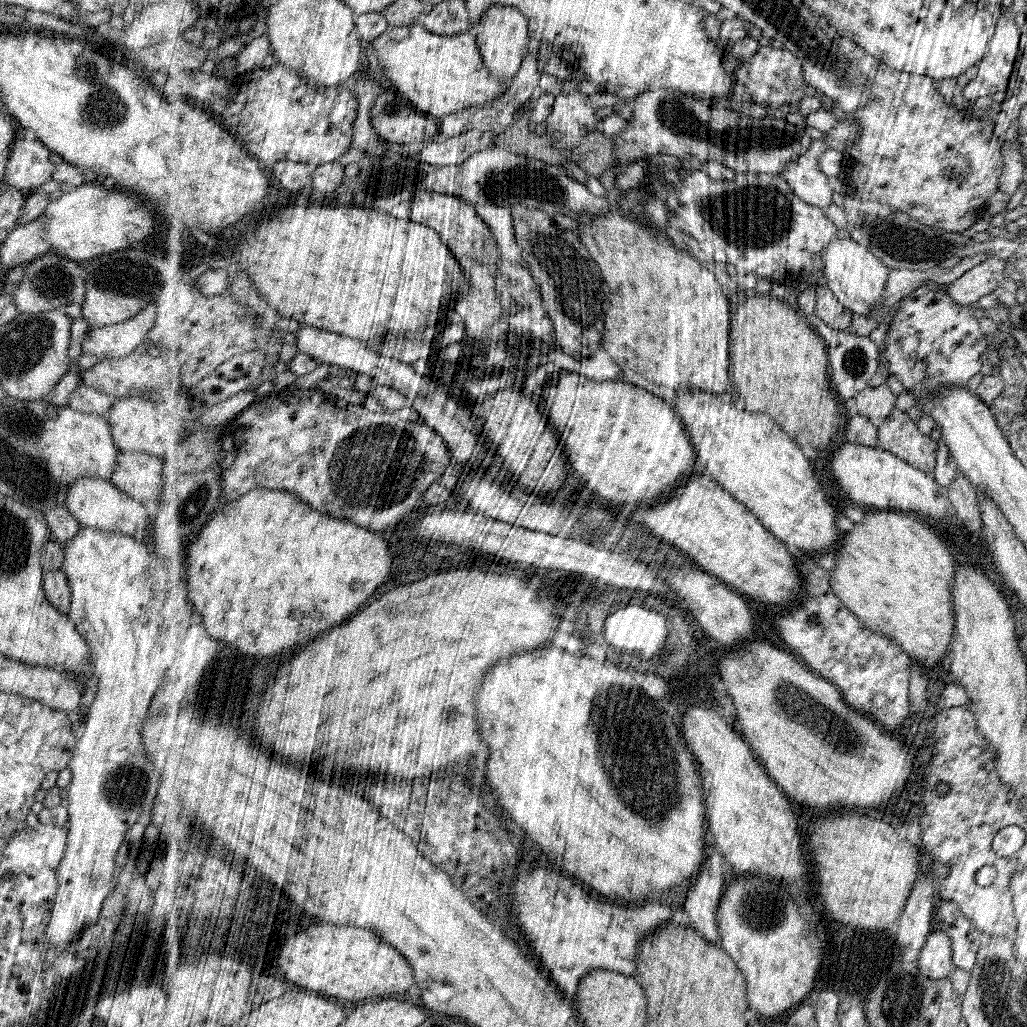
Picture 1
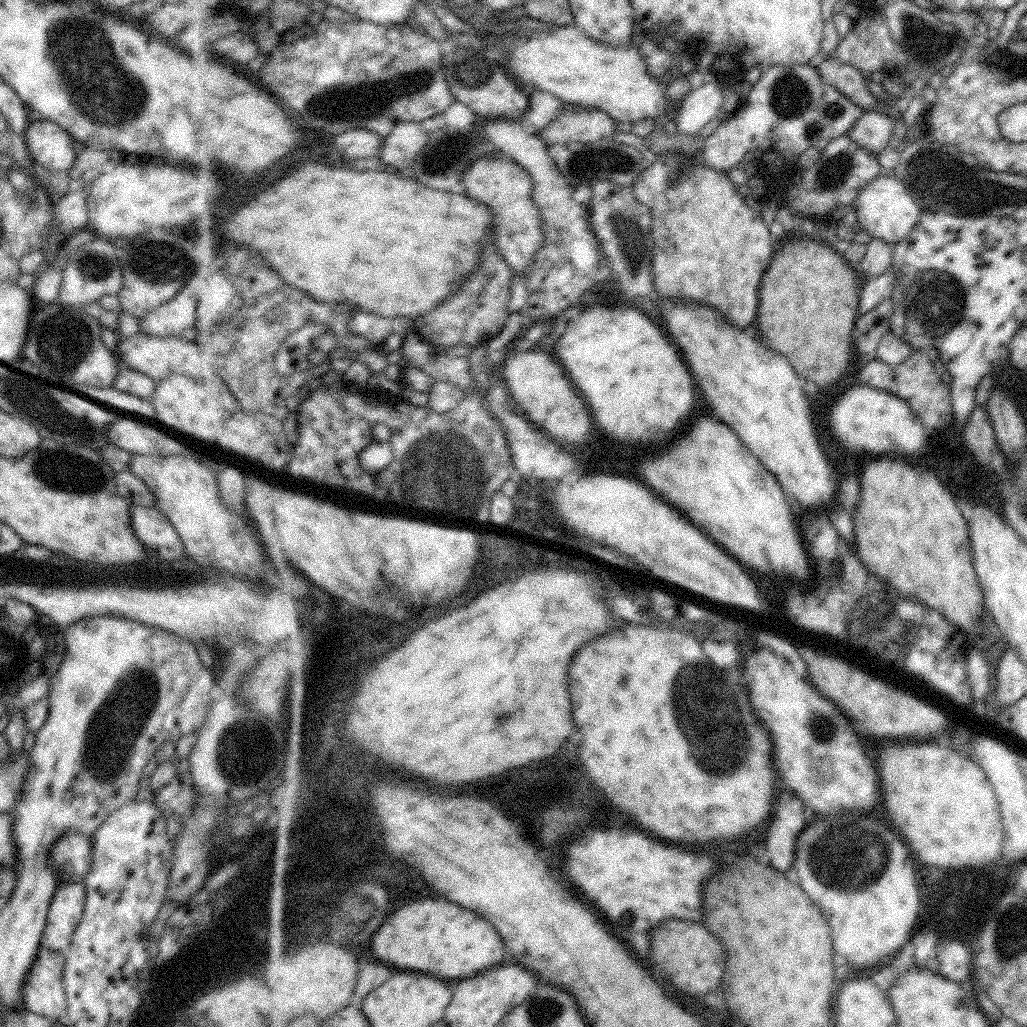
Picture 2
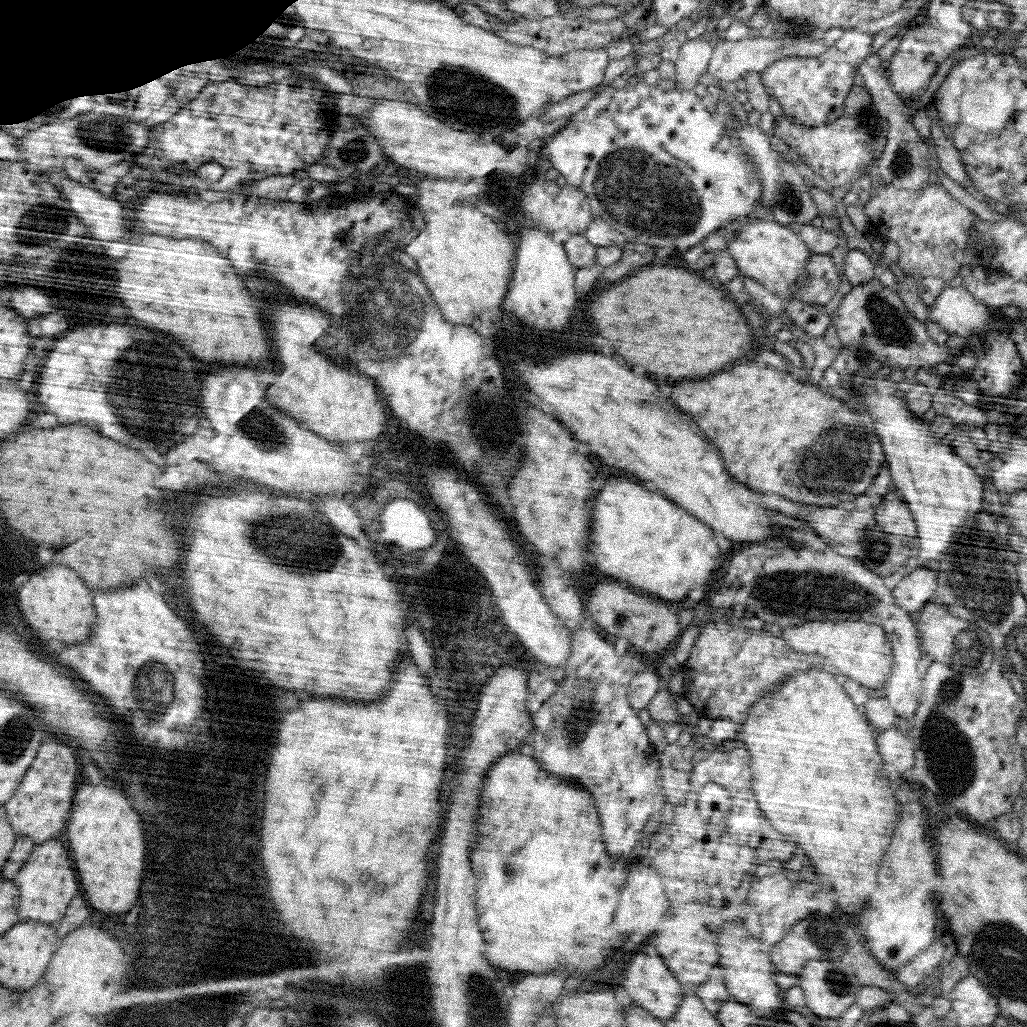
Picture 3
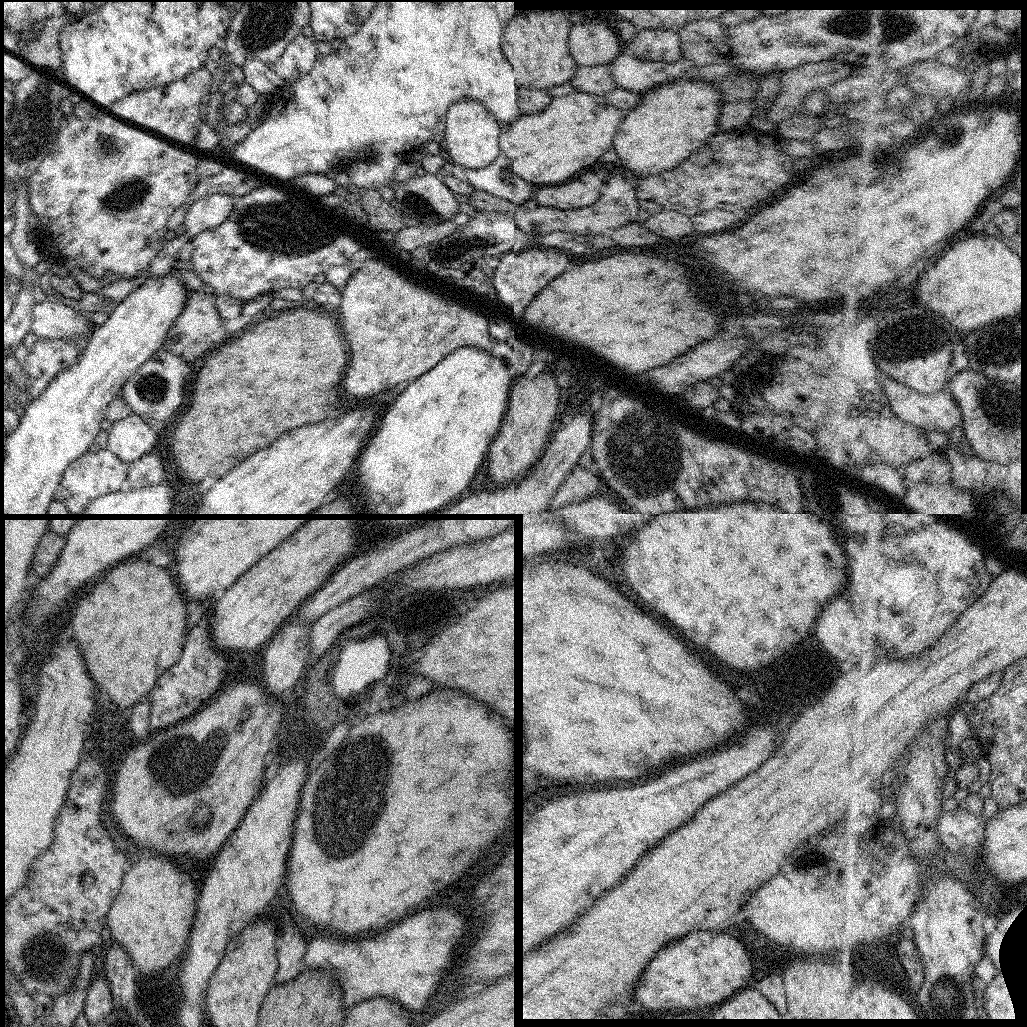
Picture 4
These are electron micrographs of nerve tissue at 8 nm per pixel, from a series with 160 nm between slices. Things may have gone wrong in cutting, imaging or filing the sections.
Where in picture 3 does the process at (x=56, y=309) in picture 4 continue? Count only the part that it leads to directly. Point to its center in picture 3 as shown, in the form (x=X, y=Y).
(x=694, y=55)

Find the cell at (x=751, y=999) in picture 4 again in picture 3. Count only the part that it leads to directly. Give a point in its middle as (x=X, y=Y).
(x=45, y=880)

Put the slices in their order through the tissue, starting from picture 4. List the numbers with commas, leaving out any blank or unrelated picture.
4, 1, 2, 3

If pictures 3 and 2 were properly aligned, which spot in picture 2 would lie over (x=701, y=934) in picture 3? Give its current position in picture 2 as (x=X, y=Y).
(x=196, y=388)

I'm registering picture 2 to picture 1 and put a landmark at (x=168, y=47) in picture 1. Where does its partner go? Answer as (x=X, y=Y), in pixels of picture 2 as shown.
(x=189, y=18)

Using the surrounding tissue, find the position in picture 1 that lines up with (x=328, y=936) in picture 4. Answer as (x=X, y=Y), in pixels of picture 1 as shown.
(x=671, y=916)

